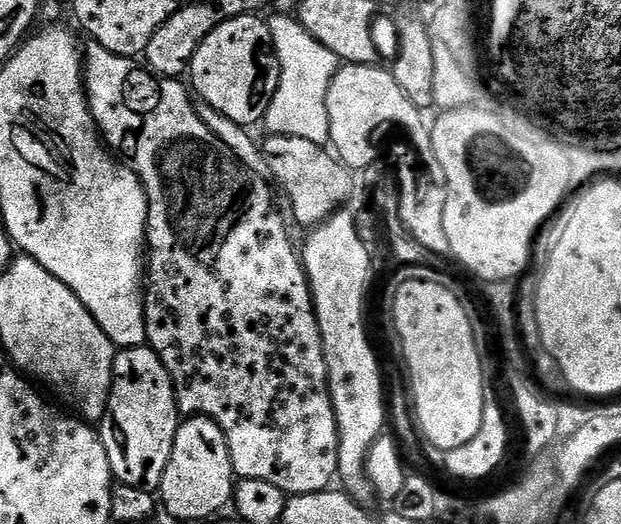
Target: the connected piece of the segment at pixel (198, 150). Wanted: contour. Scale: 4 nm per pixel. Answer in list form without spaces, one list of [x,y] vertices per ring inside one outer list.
[[[88,40],[82,46],[82,65],[84,68],[84,93],[88,96],[88,107],[92,113],[92,119],[96,122],[96,129],[100,131],[100,137],[105,146],[119,161],[130,167],[138,176],[138,180],[144,186],[144,191],[148,197],[148,224],[146,227],[146,293],[144,296],[144,319],[146,320],[146,339],[147,345],[152,347],[155,354],[162,360],[162,364],[166,368],[166,372],[172,381],[172,387],[176,393],[176,409],[184,416],[199,416],[209,418],[218,424],[218,428],[222,428],[222,432],[228,441],[228,451],[232,457],[232,472],[237,479],[249,478],[250,480],[266,480],[266,484],[274,484],[274,488],[282,488],[282,492],[289,496],[298,494],[320,494],[322,491],[329,489],[337,481],[338,475],[338,424],[334,416],[334,404],[330,396],[330,388],[328,387],[328,373],[326,372],[326,360],[324,359],[324,345],[322,344],[322,336],[320,335],[320,325],[316,319],[316,309],[312,303],[312,289],[308,287],[308,276],[304,273],[304,264],[301,255],[292,247],[292,238],[288,235],[288,230],[284,227],[284,218],[280,214],[276,214],[272,218],[272,190],[263,181],[261,175],[256,174],[252,170],[246,169],[240,161],[226,148],[226,144],[222,144],[222,140],[218,140],[218,136],[214,136],[214,132],[210,132],[210,128],[206,128],[206,124],[198,116],[196,106],[194,105],[193,95],[190,93],[187,85],[183,86],[183,81],[175,78],[157,77],[151,70],[145,68],[136,58],[123,58],[114,52],[110,52],[106,48],[102,48],[102,44]]]

